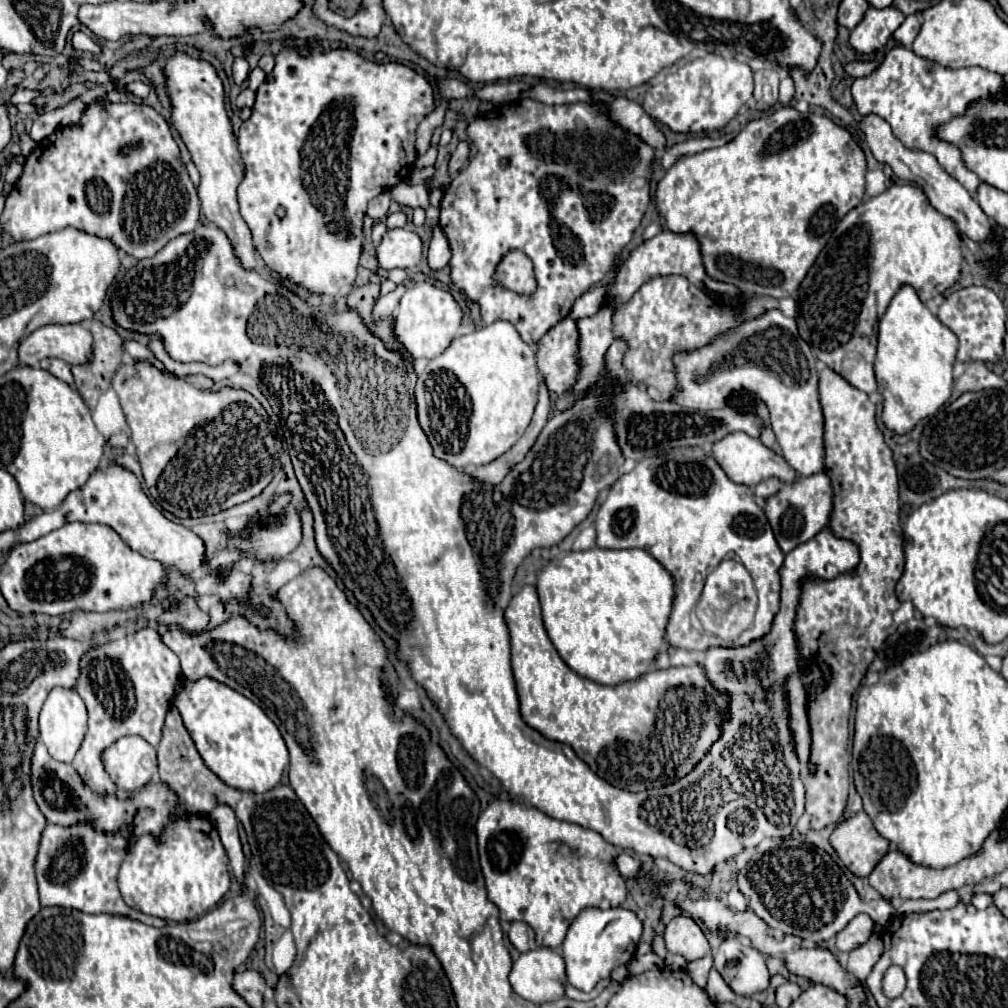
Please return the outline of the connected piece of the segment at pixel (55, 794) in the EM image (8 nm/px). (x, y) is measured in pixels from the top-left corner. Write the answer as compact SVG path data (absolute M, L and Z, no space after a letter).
M37 741L33 749L31 785L33 785L35 803L39 805L47 823L61 825L61 827L71 827L73 823L89 823L95 831L107 835L115 835L119 829L127 829L133 843L141 835L153 835L161 839L169 823L187 815L187 811L181 809L181 801L177 799L177 793L171 787L165 787L165 783L161 781L147 783L127 799L117 799L117 795L113 793L95 793L83 783L81 775L77 775L73 765L55 761L47 753L47 747L41 741Z

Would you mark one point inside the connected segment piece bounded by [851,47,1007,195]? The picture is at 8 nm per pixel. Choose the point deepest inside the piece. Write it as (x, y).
(914, 95)

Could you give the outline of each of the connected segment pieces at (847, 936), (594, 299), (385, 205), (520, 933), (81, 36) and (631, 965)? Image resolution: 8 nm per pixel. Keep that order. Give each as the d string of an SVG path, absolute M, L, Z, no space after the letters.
M857 915L843 931L837 933L837 949L839 951L853 951L861 947L873 933L873 919L869 915Z
M593 287L589 289L585 295L581 295L575 305L571 307L569 317L571 319L583 319L583 317L591 317L597 313L597 309L605 303L605 295L607 295L609 287Z
M385 191L385 193L377 195L377 197L369 203L367 215L371 215L375 221L377 221L377 219L383 219L383 217L387 217L387 213L389 213L389 205L391 205L391 193Z
M513 921L511 927L509 927L509 933L507 933L509 941L513 943L515 949L519 951L529 951L529 949L535 949L535 935L533 935L533 929L523 923L523 921Z
M77 31L75 35L73 35L73 47L75 49L79 49L79 51L85 51L85 53L91 53L91 55L95 55L95 57L101 57L101 45L99 43L95 43L87 33L83 33L83 31Z
M649 951L647 955L643 957L633 957L629 963L627 963L627 969L631 975L637 975L637 973L645 973L645 971L651 971L651 969L657 969L661 967L661 959Z

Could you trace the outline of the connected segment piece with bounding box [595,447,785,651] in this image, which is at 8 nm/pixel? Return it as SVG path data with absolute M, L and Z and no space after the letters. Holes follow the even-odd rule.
M677 447L663 455L655 455L655 457L639 461L631 473L625 473L611 487L605 503L599 507L595 527L597 527L597 547L645 549L673 575L675 599L673 599L673 611L665 629L665 641L671 647L687 649L687 651L707 651L711 647L745 647L751 641L765 637L769 633L769 627L773 627L773 619L781 603L779 569L783 567L785 553L777 545L771 525L767 525L767 517L763 509L759 507L759 503L755 501L753 491L747 485L733 483L707 451L699 447ZM719 561L743 563L749 569L755 581L755 589L759 593L759 607L757 607L753 627L747 629L737 641L725 641L725 639L719 639L717 635L707 633L695 613L699 595L703 593L703 587L705 587L705 579L717 567Z

